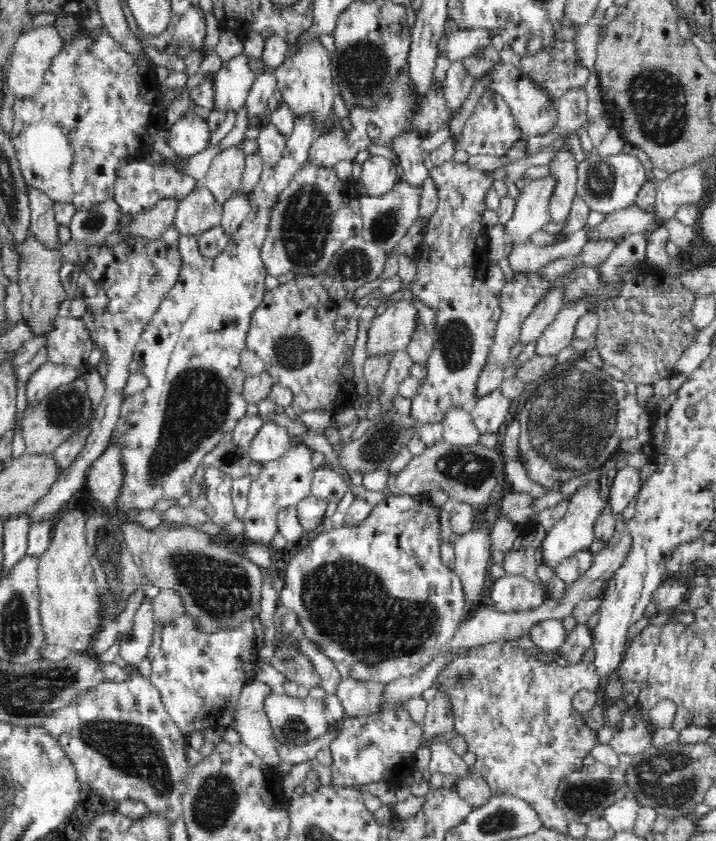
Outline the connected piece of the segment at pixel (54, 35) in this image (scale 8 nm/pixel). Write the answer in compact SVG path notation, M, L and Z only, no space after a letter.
M55 25L30 28L17 37L11 54L12 58L10 58L10 68L6 74L8 88L17 98L34 96L42 88L46 72L55 60L54 56L58 56L58 53L62 51L64 44Z

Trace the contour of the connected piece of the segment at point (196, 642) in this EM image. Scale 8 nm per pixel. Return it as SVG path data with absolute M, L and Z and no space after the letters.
M184 615L162 628L160 653L151 660L149 677L184 734L230 726L244 682L255 675L253 668L259 660L258 652L253 652L252 619L242 627L211 634L196 632L193 622Z

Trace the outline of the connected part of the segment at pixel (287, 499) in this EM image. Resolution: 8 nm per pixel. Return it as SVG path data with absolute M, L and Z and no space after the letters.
M294 444L282 456L264 464L258 480L251 482L247 496L249 506L242 518L245 524L244 543L270 548L276 534L279 533L277 524L279 513L288 508L296 507L297 504L302 503L302 500L311 496L311 485L314 477L312 453L313 450L308 444Z

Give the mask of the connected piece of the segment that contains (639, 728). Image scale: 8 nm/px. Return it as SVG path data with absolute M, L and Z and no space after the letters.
M637 717L635 726L628 729L614 730L610 746L616 754L635 755L642 753L652 742L652 736L645 729L647 722Z

